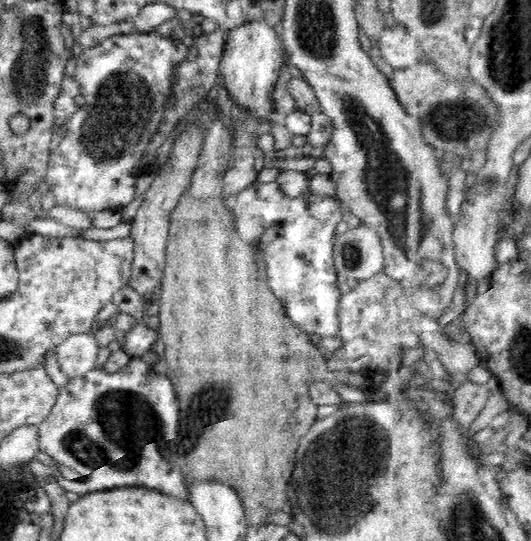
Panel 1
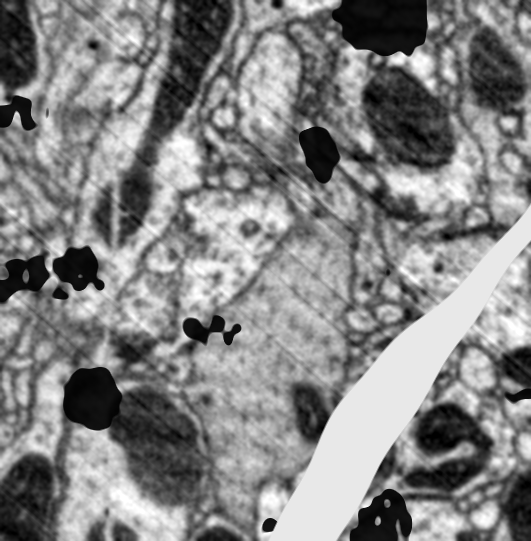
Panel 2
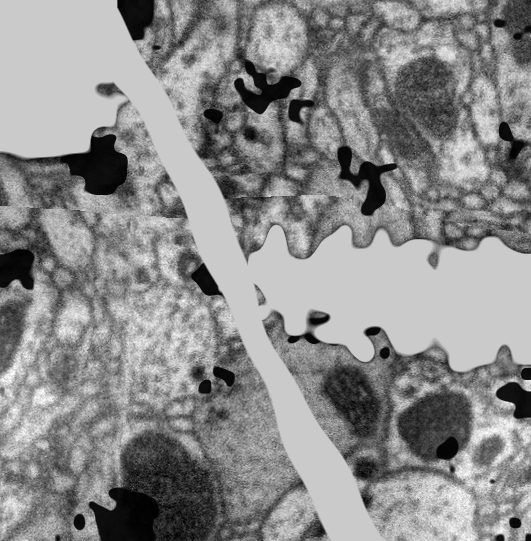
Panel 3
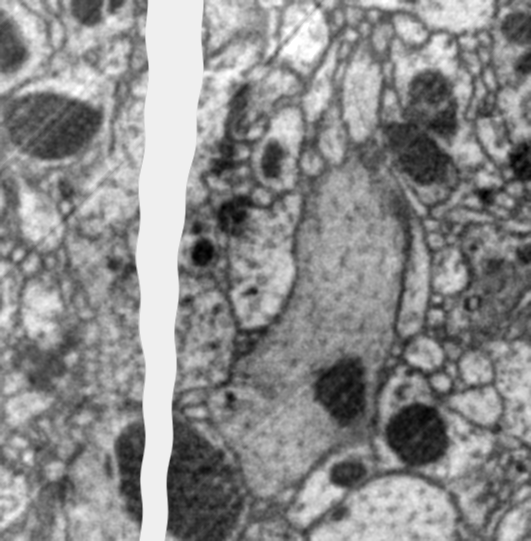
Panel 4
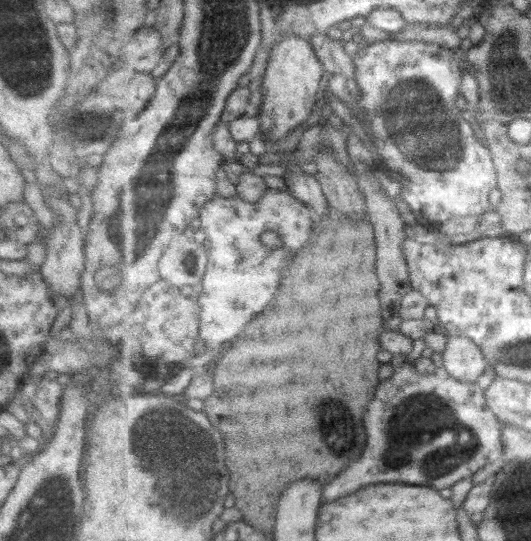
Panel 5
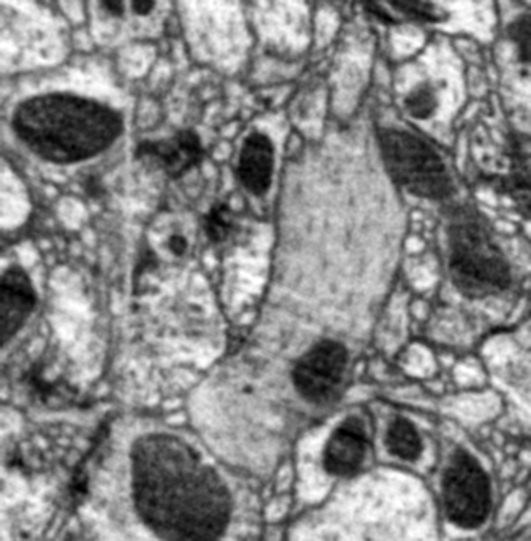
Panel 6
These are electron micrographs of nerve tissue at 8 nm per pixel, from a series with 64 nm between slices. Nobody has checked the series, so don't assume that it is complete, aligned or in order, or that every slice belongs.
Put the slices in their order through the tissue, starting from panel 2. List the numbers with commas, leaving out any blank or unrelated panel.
2, 5, 1, 3, 4, 6

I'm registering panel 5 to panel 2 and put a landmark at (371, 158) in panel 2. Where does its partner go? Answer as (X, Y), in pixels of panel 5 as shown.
(385, 168)

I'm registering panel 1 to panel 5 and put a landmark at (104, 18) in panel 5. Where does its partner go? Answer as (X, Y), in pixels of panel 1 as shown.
(437, 13)

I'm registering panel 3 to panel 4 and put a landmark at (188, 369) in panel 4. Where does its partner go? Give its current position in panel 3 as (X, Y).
(173, 381)

